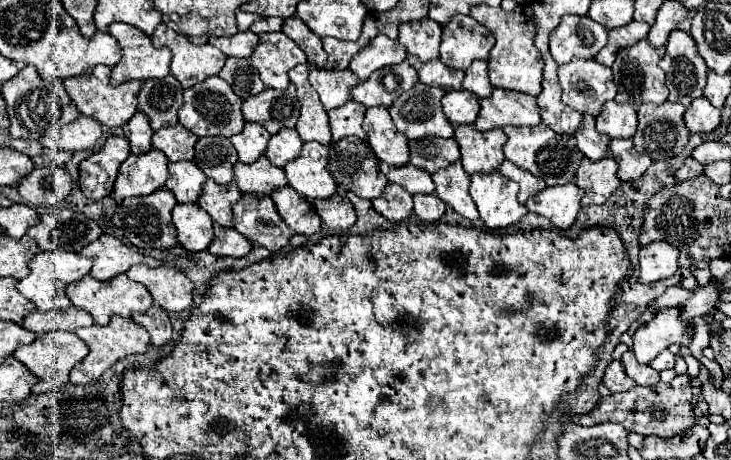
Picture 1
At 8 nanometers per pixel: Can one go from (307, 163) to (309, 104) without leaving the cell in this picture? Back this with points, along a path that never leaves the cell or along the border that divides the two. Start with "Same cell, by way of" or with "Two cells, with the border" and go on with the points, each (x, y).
Two cells, with the border (303, 143), (314, 141), (326, 146), (330, 145)

